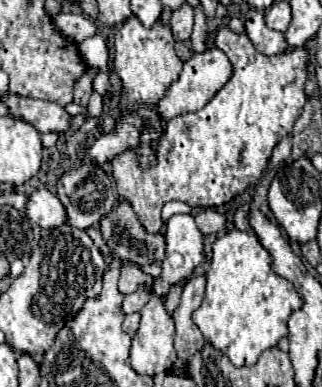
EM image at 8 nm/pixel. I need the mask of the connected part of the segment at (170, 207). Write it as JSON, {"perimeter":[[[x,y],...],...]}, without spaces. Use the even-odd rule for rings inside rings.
{"perimeter":[[[172,201],[166,203],[161,213],[161,218],[163,223],[166,224],[166,222],[172,215],[179,214],[179,213],[193,215],[193,208],[186,203],[179,202],[179,201]]]}

